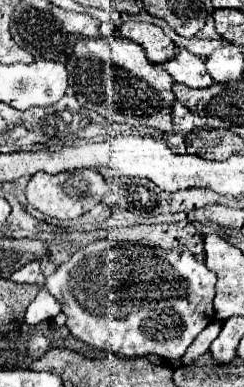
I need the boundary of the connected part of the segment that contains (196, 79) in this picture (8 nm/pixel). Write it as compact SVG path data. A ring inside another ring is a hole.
M178 51L170 61L164 63L164 69L172 75L172 79L176 83L200 89L200 87L208 87L214 81L210 79L206 65L200 57L192 55L190 51Z

